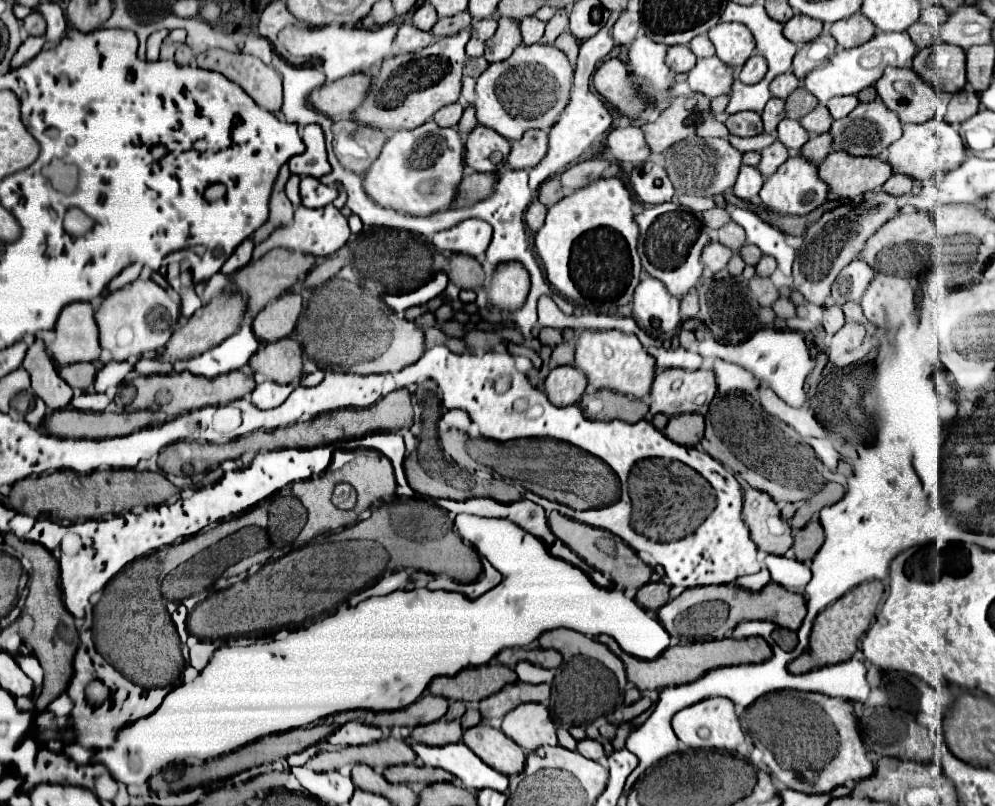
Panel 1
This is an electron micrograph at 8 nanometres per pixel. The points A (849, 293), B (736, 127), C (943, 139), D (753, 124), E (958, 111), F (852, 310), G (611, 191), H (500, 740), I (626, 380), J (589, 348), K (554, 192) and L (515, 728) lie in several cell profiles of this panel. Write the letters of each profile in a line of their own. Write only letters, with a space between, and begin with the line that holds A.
A
B D
C
E
F
G
H
I J
K
L

